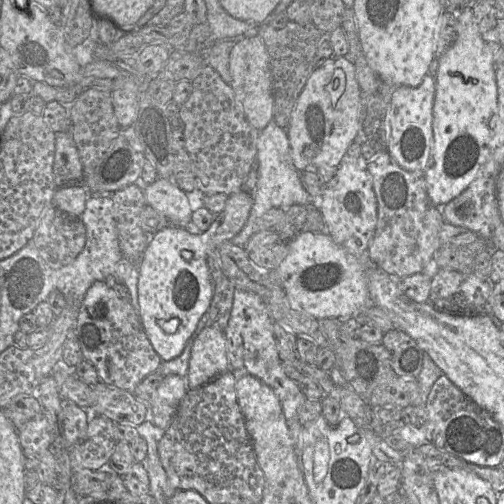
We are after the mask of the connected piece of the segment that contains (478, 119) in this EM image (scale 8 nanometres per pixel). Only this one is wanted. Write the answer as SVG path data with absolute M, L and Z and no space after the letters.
M461 9L459 14L458 12L455 14L455 17L458 20L458 37L438 59L438 69L435 75L434 143L431 159L424 171L428 197L432 204L439 208L459 196L476 177L488 155L490 135L498 110L496 65L487 41L479 31L471 9Z

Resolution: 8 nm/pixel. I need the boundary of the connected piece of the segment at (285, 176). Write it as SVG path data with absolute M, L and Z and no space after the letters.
M274 120L258 133L257 139L257 183L252 195L253 203L249 217L231 240L235 245L245 246L250 237L258 232L259 219L271 208L286 209L293 204L314 205L314 198L305 190L300 179L300 172L294 166L289 138L286 129L279 127Z

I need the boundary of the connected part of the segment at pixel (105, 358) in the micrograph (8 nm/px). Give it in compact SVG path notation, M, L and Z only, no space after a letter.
M104 281L94 282L87 290L79 308L75 331L84 360L95 367L99 381L106 385L133 393L137 385L149 374L154 373L162 362L131 303L120 298L115 289L108 287Z

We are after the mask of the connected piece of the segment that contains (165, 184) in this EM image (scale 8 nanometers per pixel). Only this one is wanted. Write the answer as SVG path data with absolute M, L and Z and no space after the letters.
M158 177L152 184L141 183L141 186L147 204L165 216L171 225L191 224L193 211L187 193L173 180Z

